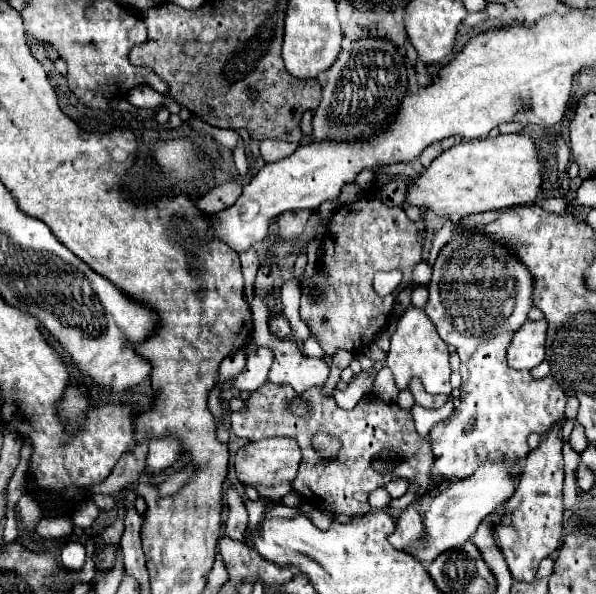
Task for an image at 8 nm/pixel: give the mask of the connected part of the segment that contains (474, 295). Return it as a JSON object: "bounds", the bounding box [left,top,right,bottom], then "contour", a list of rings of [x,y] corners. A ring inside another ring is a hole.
{"bounds":[424,233,566,489],"contour":[[[464,233],[452,239],[450,243],[446,243],[434,263],[428,293],[430,297],[424,311],[434,323],[442,341],[452,345],[460,355],[462,373],[460,407],[456,407],[446,421],[436,423],[430,431],[430,443],[434,453],[430,487],[440,489],[440,485],[446,487],[456,479],[466,479],[474,475],[474,471],[486,461],[508,461],[526,457],[530,433],[548,433],[554,425],[566,419],[566,395],[552,375],[546,375],[542,381],[538,381],[532,377],[530,371],[512,369],[506,361],[506,349],[510,345],[510,339],[524,325],[532,307],[532,275],[528,275],[528,269],[502,245],[480,233]]]}

